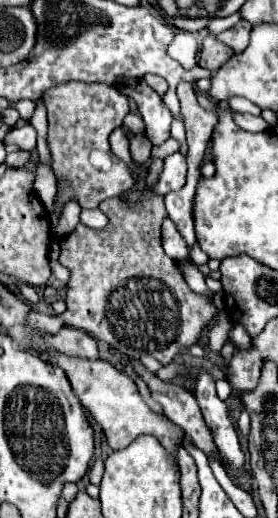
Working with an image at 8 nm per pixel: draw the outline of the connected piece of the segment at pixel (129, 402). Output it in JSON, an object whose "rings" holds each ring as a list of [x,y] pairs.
{"rings":[[[27,348],[27,352],[31,352],[33,356],[59,366],[65,376],[71,382],[71,388],[75,392],[75,396],[79,398],[81,406],[93,416],[95,422],[101,424],[105,436],[107,436],[107,444],[113,450],[123,450],[127,448],[137,436],[141,434],[149,434],[155,436],[161,446],[175,454],[177,446],[179,446],[179,436],[183,436],[183,430],[179,426],[173,426],[169,418],[165,416],[155,416],[147,404],[143,402],[143,398],[139,396],[137,386],[133,384],[131,378],[127,378],[121,370],[117,370],[115,366],[111,366],[109,362],[103,360],[89,360],[89,358],[77,358],[77,356],[67,356],[55,350],[33,350]]]}

